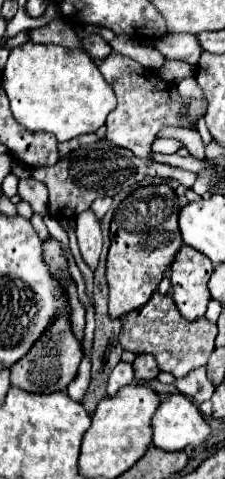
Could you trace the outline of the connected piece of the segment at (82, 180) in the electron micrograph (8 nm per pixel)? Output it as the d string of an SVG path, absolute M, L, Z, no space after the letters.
M101 140L95 144L81 146L73 152L69 152L65 158L61 158L51 168L39 168L31 170L31 176L39 182L43 182L49 190L49 216L53 218L77 218L83 210L87 210L93 200L103 196L115 196L117 190L135 186L147 176L159 176L163 180L179 182L185 188L191 188L195 182L195 174L187 172L183 168L175 168L169 164L157 164L157 162L145 162L131 154L131 150L119 148L111 144L109 140Z

